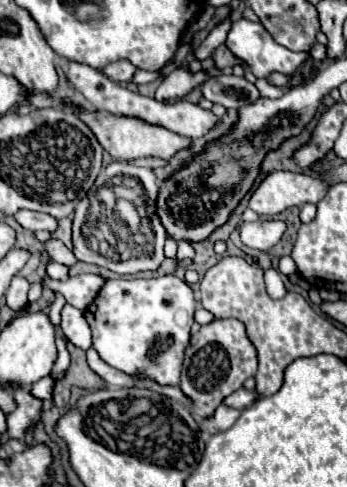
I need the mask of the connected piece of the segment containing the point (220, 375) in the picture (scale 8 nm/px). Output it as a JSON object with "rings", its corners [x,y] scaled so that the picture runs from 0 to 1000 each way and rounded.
{"rings":[[[614,657],[579,669],[562,702],[533,719],[522,789],[516,797],[550,821],[550,850],[568,862],[608,858],[625,834],[700,784],[741,764],[741,719],[706,682],[706,665],[689,657]]]}

